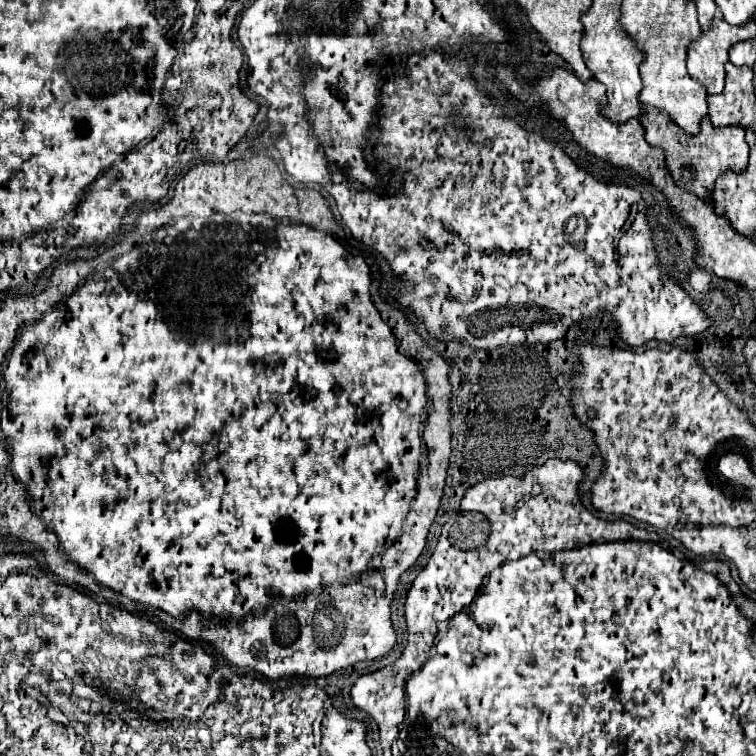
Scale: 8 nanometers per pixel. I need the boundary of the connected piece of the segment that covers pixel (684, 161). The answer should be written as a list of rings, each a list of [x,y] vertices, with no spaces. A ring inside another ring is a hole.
[[[641,106],[639,124],[645,130],[645,140],[651,146],[659,146],[667,154],[667,170],[675,178],[677,186],[689,192],[695,192],[697,196],[705,196],[713,192],[715,180],[725,170],[743,170],[749,158],[749,144],[745,142],[745,128],[743,126],[725,126],[715,128],[709,120],[709,116],[701,118],[701,132],[699,134],[683,134],[679,126],[673,124],[673,120],[663,112],[655,110],[653,106]]]

